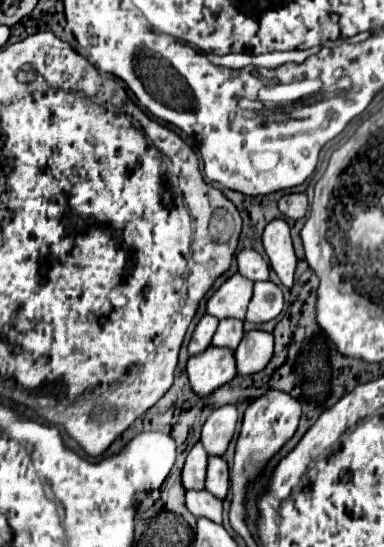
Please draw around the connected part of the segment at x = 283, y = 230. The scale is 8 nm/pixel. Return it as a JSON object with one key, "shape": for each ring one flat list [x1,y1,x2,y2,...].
{"shape":[[274,220,266,226,262,236,266,254,270,258,272,270,278,274,282,284,290,290,294,286,294,272,296,272,296,254,290,240,290,228,284,220]]}

